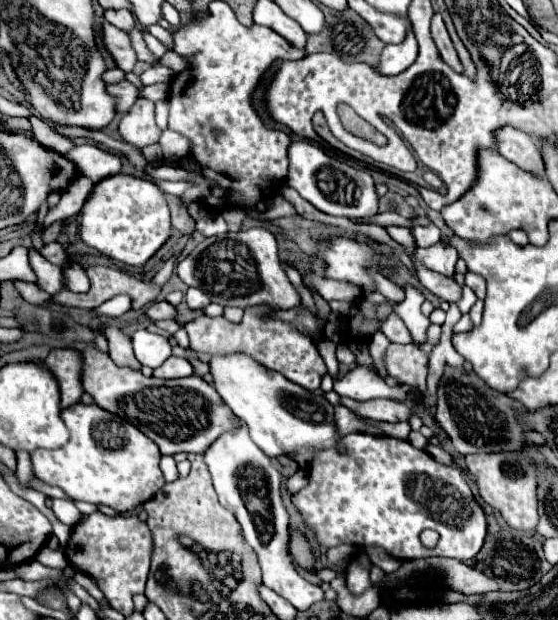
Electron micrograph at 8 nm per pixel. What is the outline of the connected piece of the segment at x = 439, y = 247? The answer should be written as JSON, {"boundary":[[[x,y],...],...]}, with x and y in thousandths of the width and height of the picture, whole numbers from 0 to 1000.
{"boundary":[[[781,390],[767,400],[749,400],[746,416],[753,423],[760,423],[771,435],[781,435],[799,445],[814,445],[814,429],[824,413],[814,397],[806,397],[799,390]]]}

